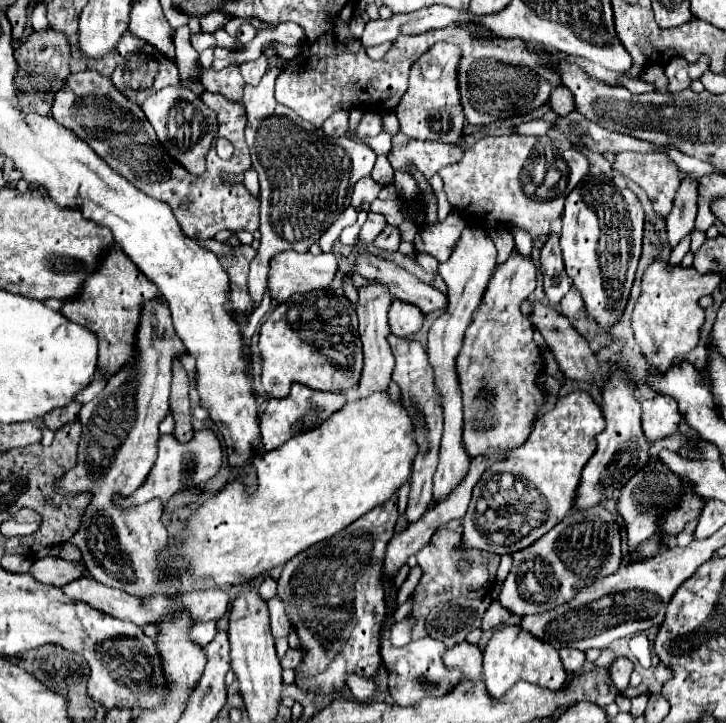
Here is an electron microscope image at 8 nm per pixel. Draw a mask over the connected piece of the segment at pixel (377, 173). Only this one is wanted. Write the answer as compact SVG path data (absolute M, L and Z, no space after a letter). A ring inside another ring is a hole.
M383 156L377 158L377 164L375 164L375 170L371 172L371 178L375 182L383 182L383 184L393 182L393 166L387 162L387 158L383 158Z

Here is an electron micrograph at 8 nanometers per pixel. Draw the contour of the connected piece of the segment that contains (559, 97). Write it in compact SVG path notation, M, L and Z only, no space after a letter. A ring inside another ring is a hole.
M557 86L551 90L551 110L555 114L569 114L571 110L575 110L575 100L573 94L567 86Z

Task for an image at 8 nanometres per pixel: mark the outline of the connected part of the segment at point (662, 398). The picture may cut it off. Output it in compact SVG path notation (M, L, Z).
M657 394L651 400L643 400L641 406L643 406L641 426L647 440L665 438L679 428L681 414L673 398L667 398L665 394Z

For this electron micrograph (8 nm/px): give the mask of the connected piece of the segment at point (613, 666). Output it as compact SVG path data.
M619 656L609 664L609 670L611 670L611 678L613 678L615 686L619 690L625 690L629 686L629 676L633 672L633 662L625 656Z

